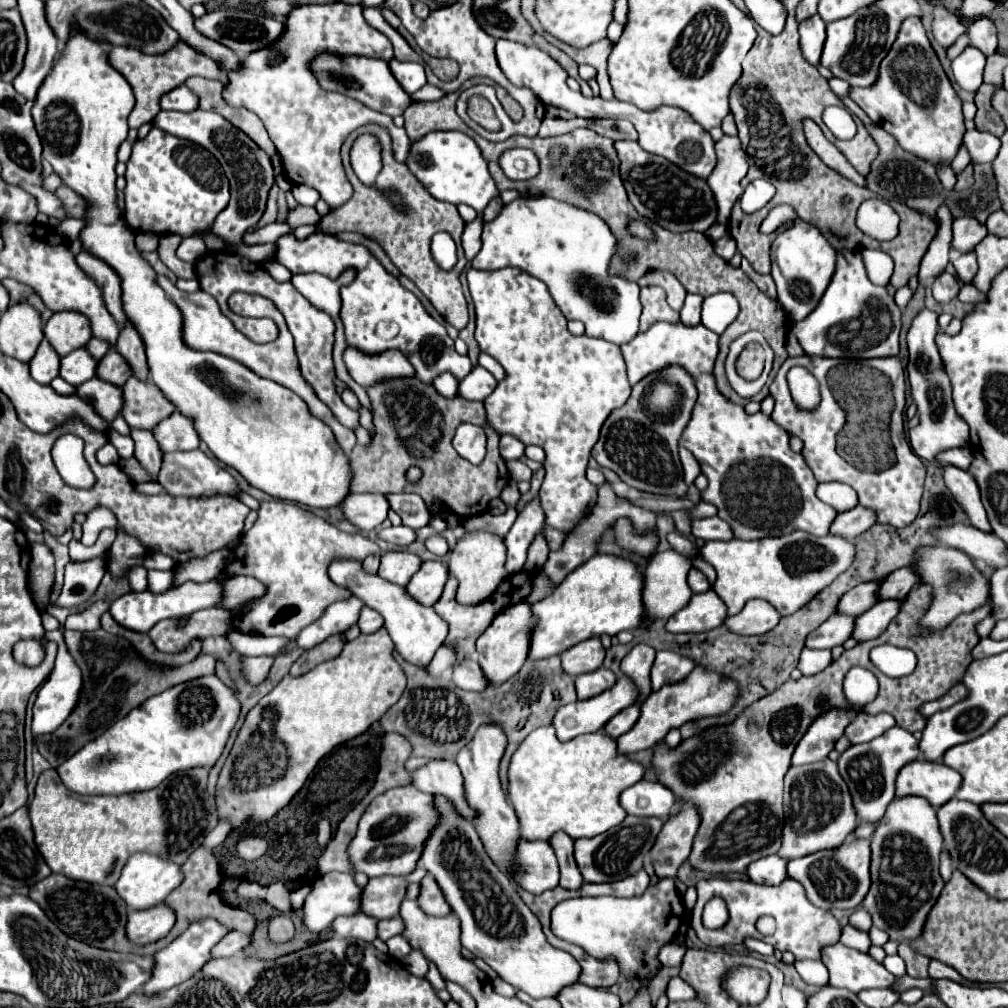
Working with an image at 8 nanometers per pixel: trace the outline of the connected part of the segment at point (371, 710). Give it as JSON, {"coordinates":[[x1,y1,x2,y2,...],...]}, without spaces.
{"coordinates":[[386,628,374,634,360,634,356,640,344,644,342,652,334,660,326,660,302,676,284,676,280,684,266,694,246,716,246,722,234,742,234,748,220,772,216,804,220,816,228,816,234,828,244,826,246,820,262,824,276,816,304,786,314,772,320,758,324,758,336,746,366,732,406,688,406,676,400,664,394,660,394,644]]}

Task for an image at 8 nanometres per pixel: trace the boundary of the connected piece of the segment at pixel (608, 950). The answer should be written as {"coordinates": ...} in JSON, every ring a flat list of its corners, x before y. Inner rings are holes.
{"coordinates":[[662,878,650,886,638,898,574,898,564,900,552,910,552,932,568,942,582,946,590,956,604,960,614,956,620,962,624,978,640,982,648,976,656,976,660,966,656,952,662,944,670,942,684,920,684,904,676,892,672,878]]}

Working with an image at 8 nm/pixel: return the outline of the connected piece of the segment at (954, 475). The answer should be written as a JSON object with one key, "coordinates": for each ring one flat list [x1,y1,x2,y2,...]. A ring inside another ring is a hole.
{"coordinates":[[944,466,944,480,956,502,964,508,964,512,970,518,970,524,974,528,982,528,984,532,992,532,984,506,980,502,980,490,976,480,972,478,970,472,960,470,956,466]]}

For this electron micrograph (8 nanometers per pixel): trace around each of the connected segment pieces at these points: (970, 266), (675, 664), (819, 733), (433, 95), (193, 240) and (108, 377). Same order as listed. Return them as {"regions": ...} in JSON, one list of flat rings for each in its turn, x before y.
{"regions":[[[968,252,968,254,962,254,958,260,952,262,954,268,956,268,956,274,958,278,964,282,964,284,972,284,972,278,976,276,978,272,978,264,976,264,976,254,974,252]],[[670,650,656,652,656,660,652,666,652,674,650,674,652,690,662,688,664,684,684,680,692,672,694,666,696,666,696,660,692,660,688,656,680,656]],[[830,710,816,718,816,722,808,728,806,736,796,746,796,752,792,756,794,766,812,764,824,760,832,750,836,740,844,734,844,728,850,724,852,716,856,712,844,712,844,710]],[[426,84,426,86,422,86,418,92,412,94,412,100,440,100,440,98,444,98,444,96,446,96,444,90,436,88,436,86,432,86,432,84]],[[194,234,194,236,188,236,188,238,182,240,182,244,178,246,176,256,184,262,196,262,204,252,206,252,206,246,204,246,202,236]],[[110,350,108,356,104,356,98,364,98,378,110,382,110,384,118,384,124,386,126,380,132,376,132,368,128,368,128,362,120,356,120,352]]]}

